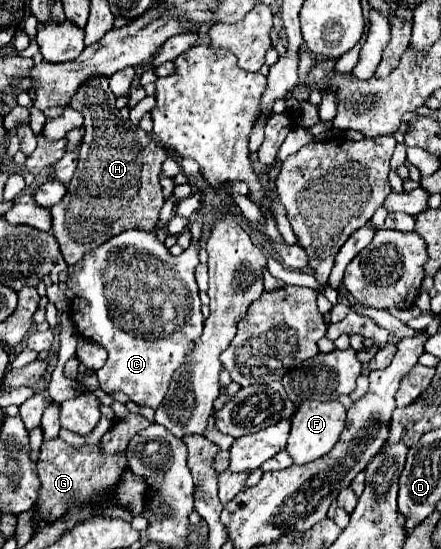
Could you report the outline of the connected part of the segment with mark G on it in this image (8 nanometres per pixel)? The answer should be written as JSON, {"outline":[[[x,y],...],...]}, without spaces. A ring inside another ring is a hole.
{"outline":[[[55,437],[53,441],[43,441],[41,455],[37,461],[37,475],[41,487],[33,507],[35,513],[31,517],[33,531],[39,527],[39,523],[53,523],[65,519],[69,517],[69,513],[73,513],[73,509],[85,509],[85,507],[91,507],[93,515],[131,521],[133,515],[129,513],[129,509],[121,509],[121,505],[117,505],[113,499],[107,499],[107,495],[115,489],[117,481],[121,481],[125,469],[129,469],[125,453],[105,455],[101,453],[99,445],[73,447],[65,443],[61,437]]]}

